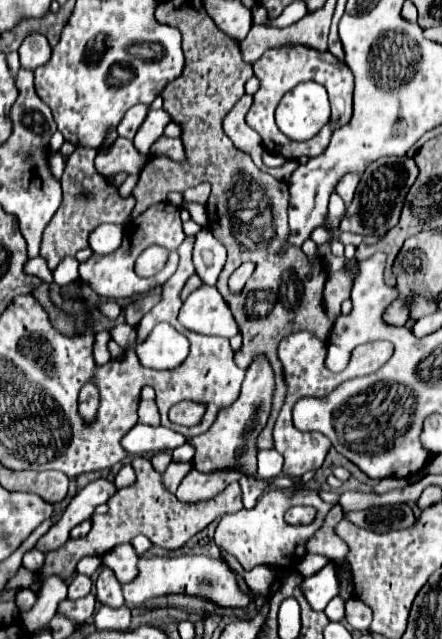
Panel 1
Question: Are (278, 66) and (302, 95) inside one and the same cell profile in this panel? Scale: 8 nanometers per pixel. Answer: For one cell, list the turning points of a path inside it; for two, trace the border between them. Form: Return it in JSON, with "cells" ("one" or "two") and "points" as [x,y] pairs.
{"cells":"two","points":[[321,130],[330,122],[332,108],[326,87],[319,83],[298,83],[298,86],[295,86],[282,97],[280,104],[275,110]]}

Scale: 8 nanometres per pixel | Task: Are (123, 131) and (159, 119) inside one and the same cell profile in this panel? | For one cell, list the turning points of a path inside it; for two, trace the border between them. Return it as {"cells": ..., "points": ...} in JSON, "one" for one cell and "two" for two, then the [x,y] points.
{"cells":"two","points":[[133,140],[149,110]]}

